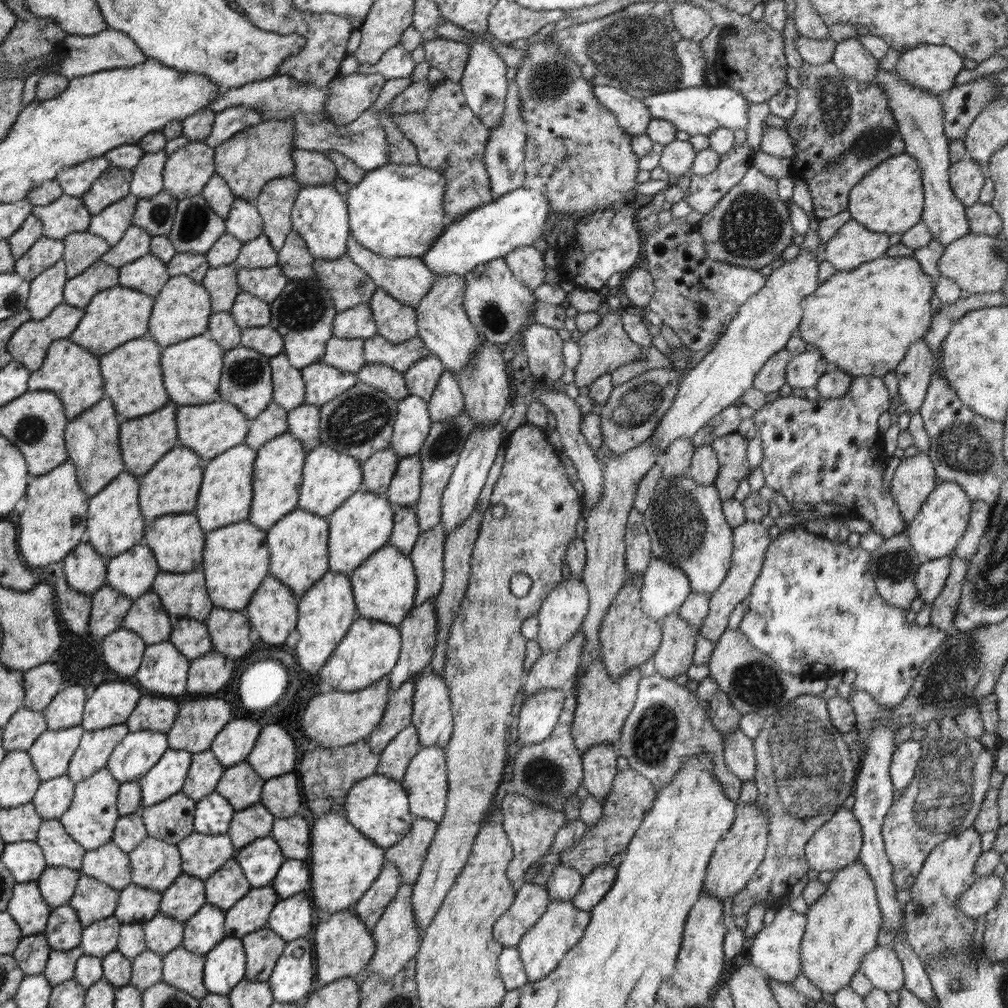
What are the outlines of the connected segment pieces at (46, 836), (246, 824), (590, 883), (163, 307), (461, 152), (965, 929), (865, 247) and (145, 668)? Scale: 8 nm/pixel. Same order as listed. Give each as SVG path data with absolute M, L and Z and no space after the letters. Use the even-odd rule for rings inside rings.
M59 819L43 820L35 841L44 853L46 866L65 866L81 870L86 849L66 833Z
M260 802L236 811L228 830L228 836L236 852L258 838L270 836L275 819L275 816Z
M610 864L598 865L584 877L580 890L573 896L571 903L578 908L590 912L607 890L614 884L617 869Z
M182 274L173 276L153 297L154 304L148 323L148 337L154 339L162 347L167 347L187 338L206 334L211 309L210 293L189 276Z
M445 78L433 86L434 90L430 94L427 108L412 114L394 114L393 122L404 134L404 138L416 148L419 165L439 172L446 179L442 206L446 224L452 224L454 220L472 212L482 203L494 200L484 162L490 130L466 105L462 86L458 82ZM450 155L458 158L456 167L446 164Z
M974 827L967 829L944 840L930 851L916 877L916 882L910 888L911 899L903 905L901 926L893 928L893 930L883 930L882 918L877 938L878 946L889 946L893 950L895 936L902 933L905 936L905 941L923 960L924 964L934 957L943 957L952 949L960 947L970 949L976 918L966 916L957 908L956 904L958 897L964 895L977 878L974 874L974 865L982 852L982 836L974 830ZM916 904L921 904L919 913L916 911Z
M853 219L848 220L825 244L825 259L837 271L857 269L863 262L887 254L891 247L888 236L888 233L867 230Z
M169 640L147 645L136 671L136 680L145 693L177 697L187 692L191 663Z

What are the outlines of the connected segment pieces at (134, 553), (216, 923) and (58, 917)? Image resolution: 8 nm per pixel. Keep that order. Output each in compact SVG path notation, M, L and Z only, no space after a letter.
M145 543L134 545L126 553L107 560L105 585L134 600L151 591L159 574L156 557Z
M206 903L183 925L181 946L194 954L207 955L224 938L225 913Z
M68 904L51 909L45 930L42 932L54 950L72 950L79 946L83 926L76 911Z

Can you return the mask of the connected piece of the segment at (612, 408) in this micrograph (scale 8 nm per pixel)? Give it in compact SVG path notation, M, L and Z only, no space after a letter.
M656 368L639 374L620 386L615 386L606 404L602 405L599 415L604 446L608 446L614 454L626 452L652 436L657 424L673 403L680 380L681 374L676 370Z

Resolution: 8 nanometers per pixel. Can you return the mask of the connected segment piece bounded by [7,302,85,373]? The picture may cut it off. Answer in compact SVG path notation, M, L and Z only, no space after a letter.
M62 302L40 320L21 324L10 337L7 351L13 361L22 363L31 373L44 364L48 347L52 341L69 338L80 320L85 308L78 308Z

